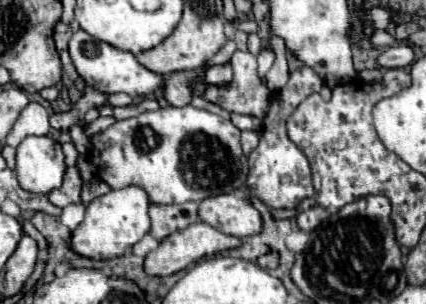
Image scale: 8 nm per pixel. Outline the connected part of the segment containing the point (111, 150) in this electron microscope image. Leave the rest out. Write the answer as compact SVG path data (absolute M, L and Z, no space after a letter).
M194 106L182 108L160 108L154 112L142 112L136 118L118 120L104 132L92 136L90 162L98 168L100 178L112 188L140 186L148 192L154 204L180 204L180 202L202 202L204 198L230 194L246 182L248 164L240 146L240 130L218 114L200 110Z

